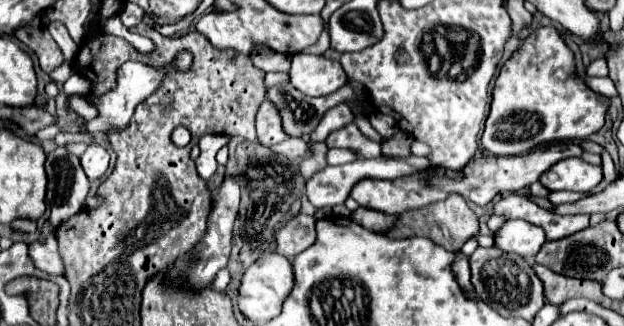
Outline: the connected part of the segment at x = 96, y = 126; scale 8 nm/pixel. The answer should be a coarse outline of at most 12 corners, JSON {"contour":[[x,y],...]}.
{"contour":[[179,50],[165,66],[127,61],[117,86],[97,98],[89,132],[125,130],[133,110],[171,70],[187,72],[193,54]]}

